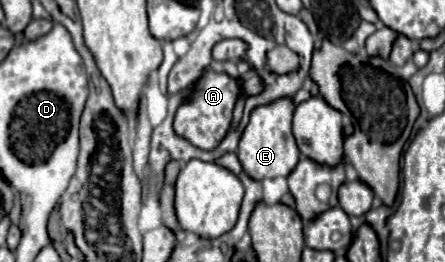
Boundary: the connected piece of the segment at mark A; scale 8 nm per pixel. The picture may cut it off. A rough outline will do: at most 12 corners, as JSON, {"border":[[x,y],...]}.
{"border":[[206,69],[176,111],[174,131],[212,151],[238,97],[264,91],[256,69],[238,79]]}

